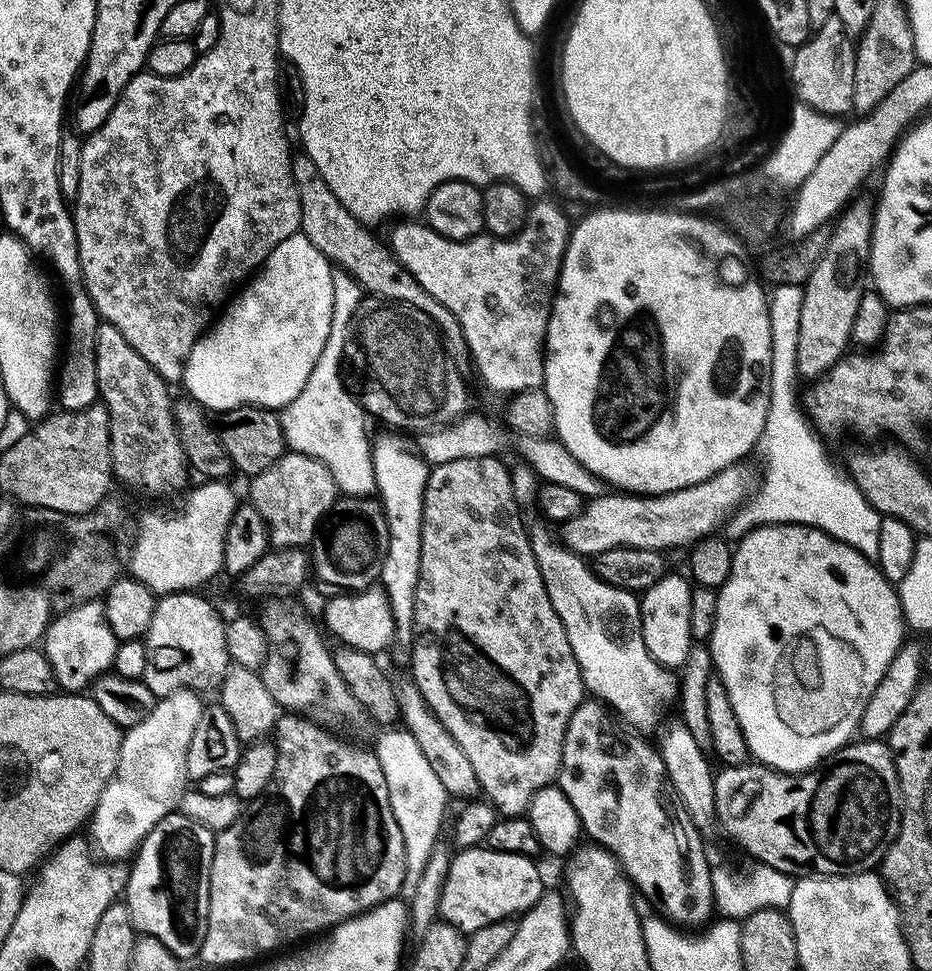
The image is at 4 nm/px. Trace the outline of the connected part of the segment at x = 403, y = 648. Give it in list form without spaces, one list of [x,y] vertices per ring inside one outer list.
[[[384,430],[380,437],[371,441],[372,465],[376,479],[375,495],[384,509],[389,524],[389,546],[378,579],[390,602],[396,634],[394,644],[396,660],[407,665],[416,623],[414,622],[414,598],[418,590],[418,570],[422,562],[422,506],[426,494],[426,482],[430,465],[419,451],[407,440],[407,435],[396,430]]]

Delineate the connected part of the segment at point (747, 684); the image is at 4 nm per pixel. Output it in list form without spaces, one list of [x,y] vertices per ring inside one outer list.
[[[765,524],[763,528],[754,528],[745,536],[739,537],[732,553],[730,578],[726,578],[726,582],[718,591],[718,614],[710,637],[712,663],[720,681],[726,686],[726,694],[730,698],[730,706],[734,706],[738,726],[742,726],[749,757],[755,763],[773,768],[775,772],[795,774],[815,768],[857,735],[870,694],[874,694],[894,654],[900,649],[901,644],[905,643],[906,625],[899,591],[883,576],[871,559],[851,548],[846,542],[805,524]]]

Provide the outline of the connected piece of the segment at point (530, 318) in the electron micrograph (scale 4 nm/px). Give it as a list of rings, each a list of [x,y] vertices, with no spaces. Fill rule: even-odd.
[[[540,198],[529,207],[528,217],[513,236],[490,236],[481,234],[475,236],[473,240],[447,240],[437,234],[434,229],[428,227],[427,223],[412,224],[416,222],[400,222],[392,232],[392,242],[390,249],[393,256],[418,280],[418,283],[438,302],[446,306],[454,318],[458,320],[458,325],[462,328],[462,334],[466,338],[466,346],[472,355],[475,375],[480,375],[490,387],[496,392],[506,392],[513,394],[522,391],[529,391],[531,388],[539,388],[544,382],[544,349],[546,347],[546,337],[548,335],[548,320],[552,316],[552,301],[558,291],[560,282],[560,268],[564,264],[564,255],[568,249],[568,238],[570,235],[570,220],[568,216],[549,198]]]

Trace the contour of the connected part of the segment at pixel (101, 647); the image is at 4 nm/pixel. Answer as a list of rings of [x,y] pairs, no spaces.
[[[91,600],[53,615],[44,632],[42,650],[54,670],[57,685],[65,693],[80,694],[111,669],[117,643],[110,630],[110,622],[106,620],[103,603]]]

